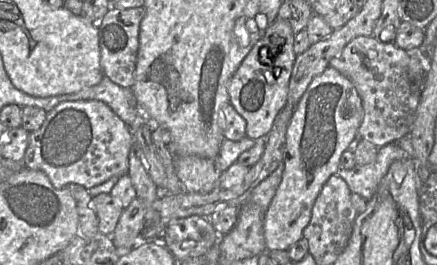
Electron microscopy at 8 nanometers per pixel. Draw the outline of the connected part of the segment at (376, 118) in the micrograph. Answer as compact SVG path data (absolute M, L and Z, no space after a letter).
M359 36L330 61L330 66L350 79L361 97L363 120L358 138L371 142L377 148L410 134L420 102L420 88L409 78L409 60L409 52L394 43L384 43L373 36Z

